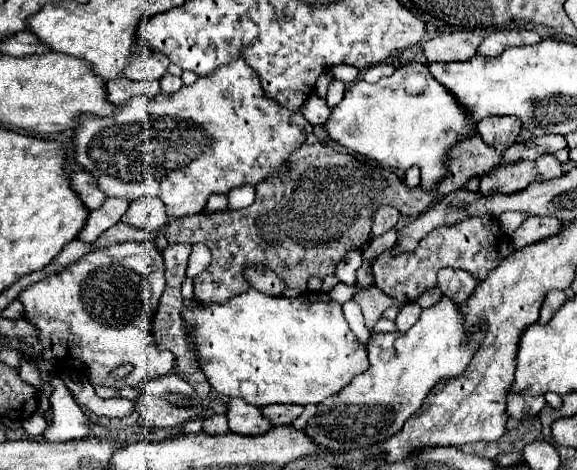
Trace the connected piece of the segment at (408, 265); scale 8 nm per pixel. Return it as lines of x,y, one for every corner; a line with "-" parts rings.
472,216
454,226
432,230
426,238
420,240
412,254
392,256
390,252
384,252
384,256
374,262
372,270
376,286
382,292
398,298
400,302
414,302
422,292
436,286
436,272
440,268
460,268
470,272
476,280
484,280
488,272
494,270
512,252
510,238
502,232
498,220
490,216

